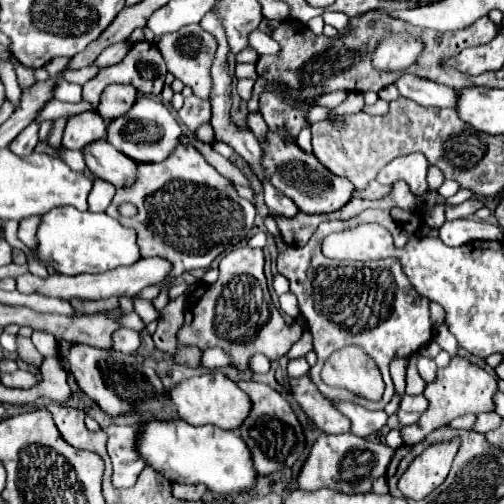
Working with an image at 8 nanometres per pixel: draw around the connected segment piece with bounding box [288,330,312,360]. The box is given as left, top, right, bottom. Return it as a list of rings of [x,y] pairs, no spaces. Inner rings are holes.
[[[304,330],[304,334],[300,336],[300,340],[290,348],[288,358],[294,360],[294,358],[300,358],[300,356],[306,356],[310,350],[312,350],[312,336],[310,336],[308,330]]]

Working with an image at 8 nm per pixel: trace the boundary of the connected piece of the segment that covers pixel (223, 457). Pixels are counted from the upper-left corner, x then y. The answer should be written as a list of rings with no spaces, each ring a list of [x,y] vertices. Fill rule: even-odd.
[[[176,420],[176,422],[150,422],[146,424],[142,430],[138,430],[138,450],[142,454],[142,458],[146,460],[148,466],[156,468],[158,472],[162,472],[168,480],[172,482],[182,482],[182,484],[204,484],[210,492],[216,494],[244,494],[254,490],[256,482],[258,482],[258,472],[254,468],[254,458],[252,452],[246,448],[246,442],[232,430],[222,430],[216,426],[192,426],[184,420]]]

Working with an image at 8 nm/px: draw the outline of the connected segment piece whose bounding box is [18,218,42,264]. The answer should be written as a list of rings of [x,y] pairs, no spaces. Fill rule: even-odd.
[[[26,218],[26,220],[22,220],[22,222],[20,222],[20,228],[18,228],[18,238],[28,246],[28,250],[32,252],[32,258],[42,264],[42,260],[38,260],[38,258],[34,256],[34,248],[38,248],[38,242],[36,242],[38,224],[40,224],[40,218]]]

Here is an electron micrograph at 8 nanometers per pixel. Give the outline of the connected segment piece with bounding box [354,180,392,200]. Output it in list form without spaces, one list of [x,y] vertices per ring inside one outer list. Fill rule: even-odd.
[[[372,180],[364,192],[354,192],[354,196],[366,198],[366,200],[380,200],[380,198],[388,196],[390,190],[392,190],[392,186],[384,186],[384,184],[378,184],[376,180]]]

